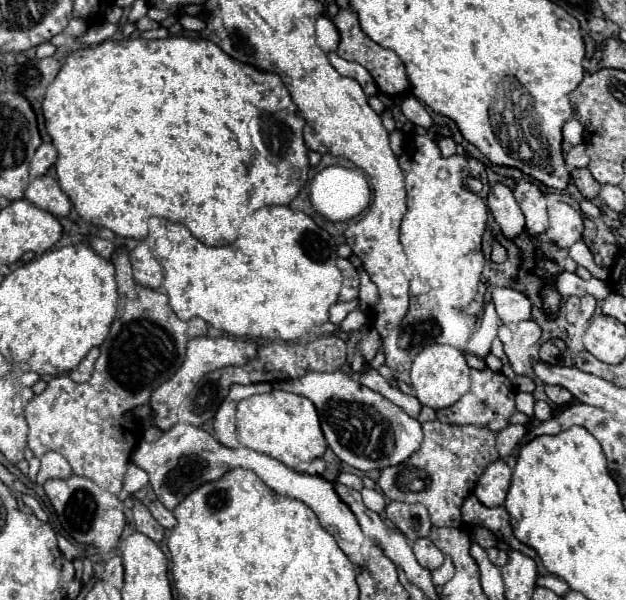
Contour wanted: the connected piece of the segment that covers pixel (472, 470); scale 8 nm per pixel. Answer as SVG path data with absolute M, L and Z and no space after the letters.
M445 422L423 424L423 444L405 462L389 466L381 472L379 490L389 500L423 504L433 520L433 526L461 526L461 504L473 492L483 470L499 460L495 450L495 432L481 426L451 426Z

